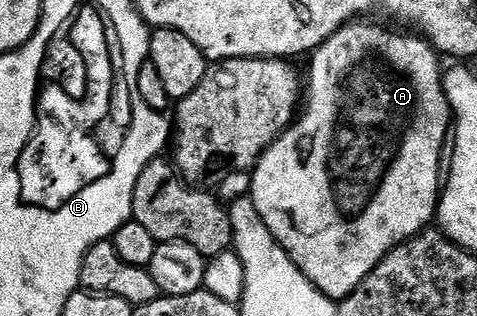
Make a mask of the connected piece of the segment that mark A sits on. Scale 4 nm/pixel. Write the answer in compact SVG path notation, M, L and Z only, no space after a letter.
M357 20L349 22L348 25L344 26L341 30L334 32L328 37L317 50L312 51L310 55L310 61L312 63L308 66L308 74L306 70L306 105L303 107L302 113L293 121L292 125L276 138L269 146L266 153L256 162L254 169L251 171L252 177L252 189L250 191L250 197L254 208L258 212L258 216L262 216L262 224L266 224L266 228L270 228L270 232L274 236L274 240L279 246L284 249L285 252L290 256L290 260L294 260L294 264L298 269L312 281L320 291L323 292L327 298L333 300L339 300L350 296L350 292L354 292L354 288L358 288L358 284L362 284L362 280L366 280L366 276L370 276L370 272L374 272L374 268L378 263L387 256L396 246L401 246L403 242L408 238L413 238L415 234L419 234L421 230L425 229L429 225L428 222L437 217L438 214L438 203L442 193L442 166L440 170L440 157L445 157L446 154L446 142L444 146L444 137L449 137L450 134L450 123L453 121L452 110L448 106L448 97L444 91L444 75L442 73L442 61L441 55L434 49L428 42L428 39L423 36L417 36L415 33L407 32L408 34L395 34L392 30L383 30L380 26L375 26L375 21L372 20Z

